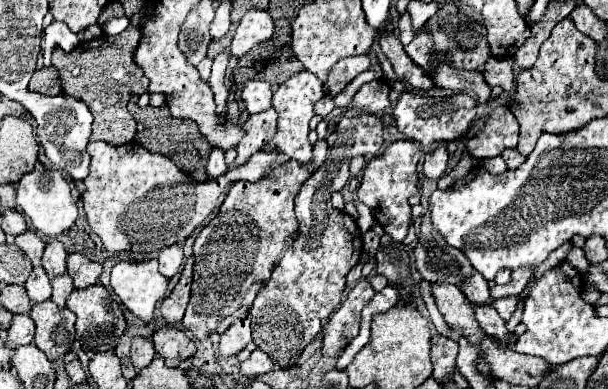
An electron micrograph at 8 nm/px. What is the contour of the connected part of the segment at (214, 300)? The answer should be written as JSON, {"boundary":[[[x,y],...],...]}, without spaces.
{"boundary":[[[316,140],[312,164],[302,166],[296,160],[274,168],[258,182],[234,182],[218,214],[204,226],[194,242],[194,282],[192,296],[182,318],[182,326],[198,340],[204,340],[222,318],[240,306],[252,306],[260,284],[270,278],[272,268],[284,250],[294,242],[298,222],[294,216],[294,196],[308,176],[326,160],[326,140]]]}

